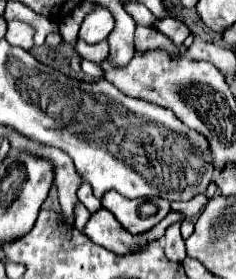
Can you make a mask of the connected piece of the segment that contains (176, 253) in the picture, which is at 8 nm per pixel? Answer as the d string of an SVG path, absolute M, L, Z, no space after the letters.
M182 221L170 225L164 235L164 243L166 243L164 249L166 249L166 257L170 257L170 261L184 261L184 257L186 257L186 245L180 235L180 225L182 225Z

